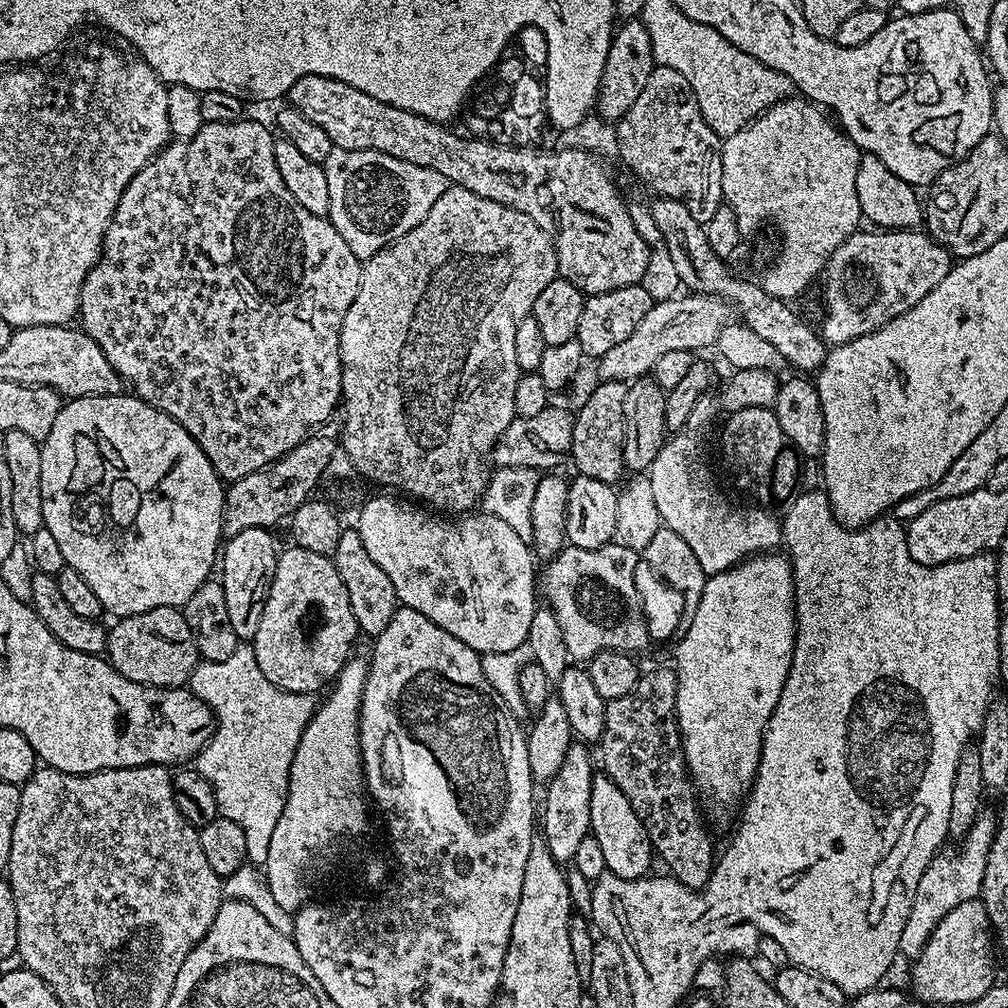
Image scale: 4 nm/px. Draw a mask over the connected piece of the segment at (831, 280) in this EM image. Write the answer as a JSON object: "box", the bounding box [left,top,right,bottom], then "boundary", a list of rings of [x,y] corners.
{"box":[818,230,954,346],"boundary":[[[857,230],[838,246],[828,258],[828,265],[822,273],[824,280],[824,321],[818,324],[818,331],[824,338],[825,345],[835,346],[845,344],[854,338],[862,338],[898,318],[898,314],[906,314],[946,274],[950,274],[954,257],[941,244],[933,240],[924,230]]]}

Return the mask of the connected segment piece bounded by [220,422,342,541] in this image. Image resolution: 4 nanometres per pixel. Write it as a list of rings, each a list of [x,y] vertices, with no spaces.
[[[336,422],[329,423],[319,434],[313,434],[298,446],[294,446],[294,450],[275,460],[270,467],[258,470],[254,474],[246,474],[246,478],[231,481],[222,496],[224,521],[220,531],[221,537],[227,541],[242,530],[272,530],[279,520],[287,521],[292,512],[298,510],[298,506],[305,504],[315,493],[312,491],[315,490],[316,483],[322,478],[325,479],[330,458],[333,457],[341,436],[341,425]]]

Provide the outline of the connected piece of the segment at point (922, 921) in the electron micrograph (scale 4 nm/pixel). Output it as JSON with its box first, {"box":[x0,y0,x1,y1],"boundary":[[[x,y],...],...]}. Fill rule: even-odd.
{"box":[899,854,984,958],"boundary":[[[937,854],[928,863],[928,869],[918,878],[916,892],[912,895],[912,908],[900,935],[899,951],[913,958],[919,957],[924,945],[932,936],[937,924],[948,912],[967,900],[975,900],[984,886],[984,870],[981,861],[972,856],[943,856]]]}

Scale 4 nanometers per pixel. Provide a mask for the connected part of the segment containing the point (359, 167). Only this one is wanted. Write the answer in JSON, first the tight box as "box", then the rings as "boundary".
{"box":[324,147,449,262],"boundary":[[[333,147],[330,158],[324,163],[326,182],[330,185],[330,210],[327,219],[346,238],[346,246],[354,250],[361,262],[369,260],[390,242],[402,238],[442,198],[449,183],[438,170],[414,166],[374,150],[346,150]]]}

